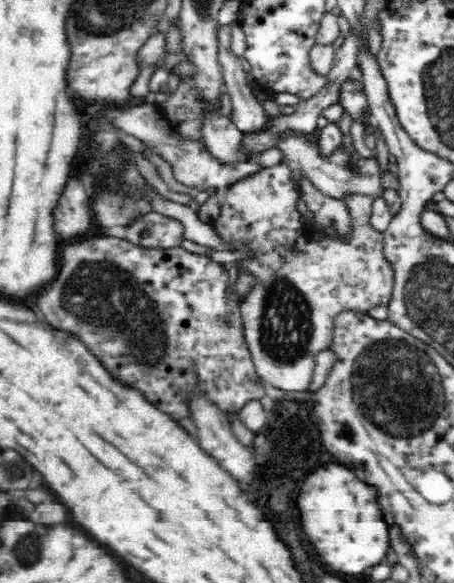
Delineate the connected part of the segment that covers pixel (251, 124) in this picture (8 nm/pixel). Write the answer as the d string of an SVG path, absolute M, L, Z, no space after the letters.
M219 25L217 38L219 38L219 64L223 70L226 94L233 106L231 121L242 132L263 131L272 117L267 115L263 103L247 87L246 71L243 70L241 62L231 50L230 25L225 25L225 27Z

